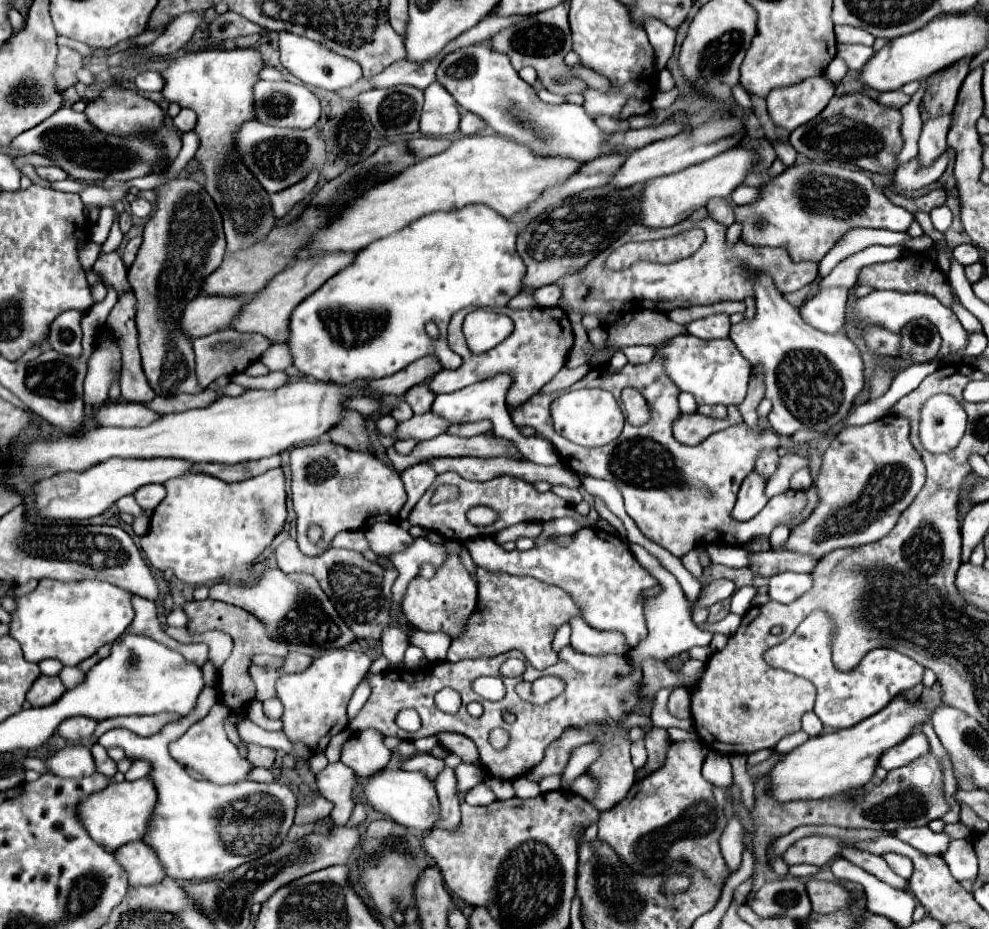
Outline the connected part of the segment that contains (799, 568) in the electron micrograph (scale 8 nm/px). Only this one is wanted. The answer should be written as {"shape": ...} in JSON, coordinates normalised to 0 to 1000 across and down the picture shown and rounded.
{"shape":[[[761,594],[757,598],[757,614],[763,620],[778,622],[788,616],[820,616],[826,601],[814,596],[796,596],[796,594]]]}

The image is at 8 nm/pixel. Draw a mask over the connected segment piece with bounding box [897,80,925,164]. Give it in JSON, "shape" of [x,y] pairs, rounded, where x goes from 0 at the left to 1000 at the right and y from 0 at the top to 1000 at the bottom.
{"shape":[[[931,86],[931,95],[921,103],[921,108],[911,116],[911,123],[913,123],[913,136],[911,136],[911,142],[913,142],[913,149],[915,149],[915,157],[913,161],[909,164],[907,172],[909,177],[921,172],[925,166],[927,166],[927,151],[929,151],[929,144],[931,144],[931,121],[929,121],[929,112],[931,112],[931,105],[935,101],[935,86]]]}

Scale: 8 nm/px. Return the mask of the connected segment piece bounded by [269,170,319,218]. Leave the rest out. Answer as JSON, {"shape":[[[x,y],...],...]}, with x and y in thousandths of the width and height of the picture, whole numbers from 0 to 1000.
{"shape":[[[316,183],[316,187],[310,187],[310,192],[306,192],[304,196],[300,196],[300,200],[292,200],[290,205],[284,205],[280,209],[272,209],[274,215],[274,224],[278,228],[280,235],[288,233],[300,217],[312,213],[314,205],[319,202],[323,192],[323,183]]]}

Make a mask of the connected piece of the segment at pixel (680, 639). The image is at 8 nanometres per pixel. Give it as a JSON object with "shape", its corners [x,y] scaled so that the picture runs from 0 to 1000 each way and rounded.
{"shape":[[[636,586],[636,592],[644,601],[644,605],[666,624],[670,635],[662,644],[654,644],[654,648],[652,648],[652,665],[654,665],[656,682],[640,700],[634,702],[634,706],[632,706],[634,713],[644,721],[644,719],[648,719],[648,713],[654,710],[654,708],[662,708],[662,710],[674,713],[678,706],[687,706],[689,702],[694,702],[701,698],[701,695],[717,695],[721,682],[719,680],[709,680],[703,674],[703,670],[699,667],[697,646],[693,644],[693,639],[691,639],[687,626],[683,624],[683,620],[674,611],[670,611],[670,607],[660,596],[656,596],[650,588]]]}

